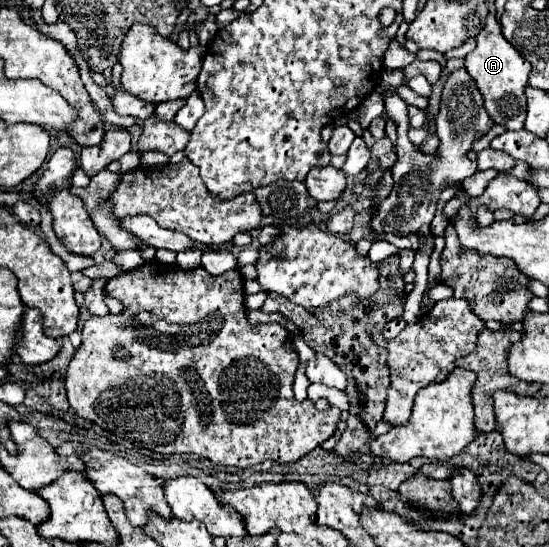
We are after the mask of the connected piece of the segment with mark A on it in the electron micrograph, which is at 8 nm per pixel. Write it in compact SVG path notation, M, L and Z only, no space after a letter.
M494 16L486 18L486 26L478 34L478 46L474 52L466 56L466 70L474 78L482 98L484 98L484 108L488 116L496 122L502 124L506 130L522 130L524 120L526 120L526 96L524 88L528 84L528 74L530 74L530 62L520 56L518 50L502 36L500 24L496 22Z

